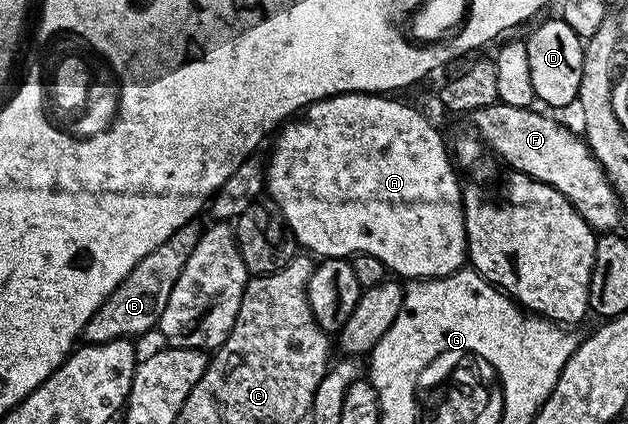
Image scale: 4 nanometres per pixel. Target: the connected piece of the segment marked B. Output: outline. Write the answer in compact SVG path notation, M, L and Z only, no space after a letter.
M197 222L187 223L175 230L167 242L159 242L151 254L144 256L131 270L131 274L127 274L127 278L119 282L115 290L111 290L103 306L91 314L83 333L84 343L102 344L112 340L138 338L152 328L154 331L161 323L167 298L171 298L171 290L175 290L175 282L179 282L179 274L183 274L183 266L187 266L187 258L191 258L191 250L195 250L202 231L202 225L197 225Z

